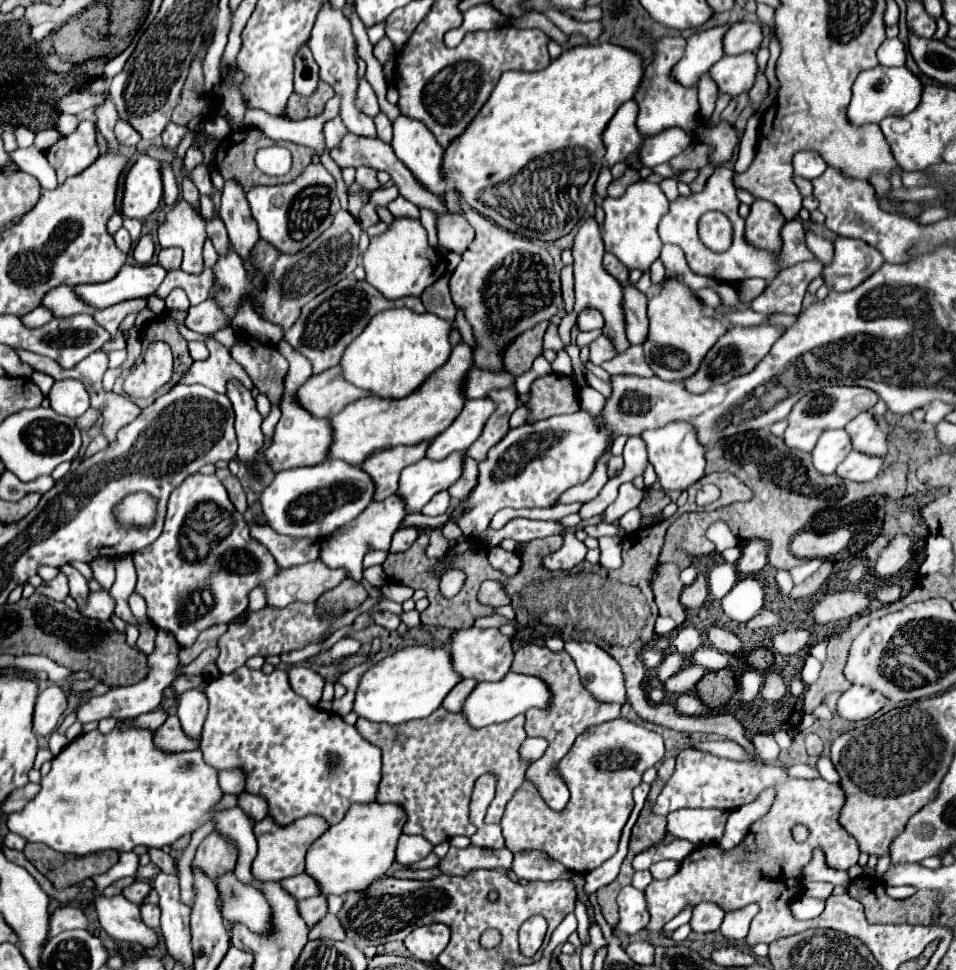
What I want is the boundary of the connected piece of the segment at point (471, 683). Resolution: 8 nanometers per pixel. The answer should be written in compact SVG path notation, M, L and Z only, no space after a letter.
M461 680L447 696L445 696L445 700L443 700L443 708L447 710L447 712L459 712L459 708L463 706L463 700L471 694L471 688L475 688L475 680Z

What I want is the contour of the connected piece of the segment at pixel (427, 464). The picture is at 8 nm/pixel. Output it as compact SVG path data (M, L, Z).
M455 452L445 460L419 460L407 466L399 478L397 496L403 500L407 512L419 512L435 492L447 490L459 478L459 464L465 452Z

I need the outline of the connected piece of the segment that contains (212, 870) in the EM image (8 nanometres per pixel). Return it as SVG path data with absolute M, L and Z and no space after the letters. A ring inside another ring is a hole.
M211 832L197 848L193 866L203 868L211 880L219 876L219 872L233 870L237 864L237 848L231 840L227 840L219 832Z

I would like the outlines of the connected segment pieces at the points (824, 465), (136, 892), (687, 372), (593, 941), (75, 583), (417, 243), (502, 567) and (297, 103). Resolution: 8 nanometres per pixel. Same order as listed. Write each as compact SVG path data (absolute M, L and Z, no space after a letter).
M825 430L811 450L813 466L821 474L833 474L837 464L851 452L851 440L845 430Z
M135 880L131 886L127 886L127 888L123 890L123 896L125 896L127 900L131 900L131 902L135 902L135 904L141 906L141 904L145 902L149 890L151 890L151 886L149 886L147 882L139 882L139 880Z
M669 276L659 286L659 292L649 298L649 336L643 342L643 350L647 364L661 380L685 380L687 376L693 376L709 348L727 332L721 320L707 316L703 310L703 302L677 276Z
M593 924L591 930L589 930L589 948L595 952L595 950L599 950L603 946L607 946L607 942L605 942L605 938L601 934L601 928L597 924Z
M63 564L59 570L61 570L63 574L67 574L67 578L69 578L71 598L75 598L75 602L77 602L77 604L85 606L85 604L87 604L87 598L89 598L89 586L87 586L87 578L85 578L81 572L77 572L75 568L71 568L69 564Z
M395 218L385 234L371 238L369 248L363 254L363 266L367 272L367 282L389 300L397 300L405 296L419 298L427 286L441 278L447 268L447 260L441 252L427 244L427 232L419 220Z
M495 546L487 552L487 560L489 564L499 571L501 574L508 576L515 575L521 567L521 559L519 556L515 556L514 552L508 552L503 550L501 546Z
M319 82L317 92L313 92L311 96L291 96L289 104L287 104L287 118L289 120L303 120L303 118L311 118L323 112L325 104L329 98L333 98L335 92L331 92L329 84Z

